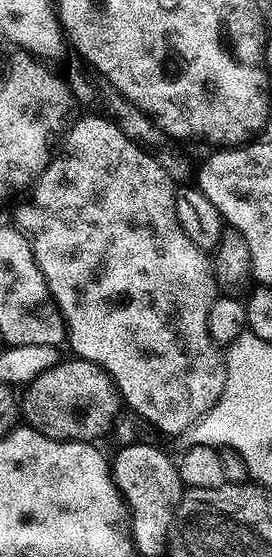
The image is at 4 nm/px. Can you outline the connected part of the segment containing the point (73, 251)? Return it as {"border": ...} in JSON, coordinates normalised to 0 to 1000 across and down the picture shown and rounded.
{"border":[[[386,206],[360,210],[301,210],[287,219],[239,233],[221,253],[221,266],[188,280],[184,298],[140,316],[118,334],[110,361],[96,361],[66,375],[63,409],[96,420],[125,452],[125,470],[147,479],[162,501],[184,517],[184,531],[228,569],[243,575],[243,612],[276,643],[335,648],[386,666],[419,684],[434,711],[507,749],[526,749],[551,763],[570,763],[596,777],[647,781],[691,767],[706,767],[809,716],[824,698],[831,662],[824,641],[805,621],[765,601],[757,567],[765,551],[790,533],[805,531],[809,513],[787,497],[787,478],[761,449],[721,443],[691,422],[676,422],[676,408],[647,393],[647,327],[603,307],[563,273],[526,262],[485,257],[441,228]]]}

